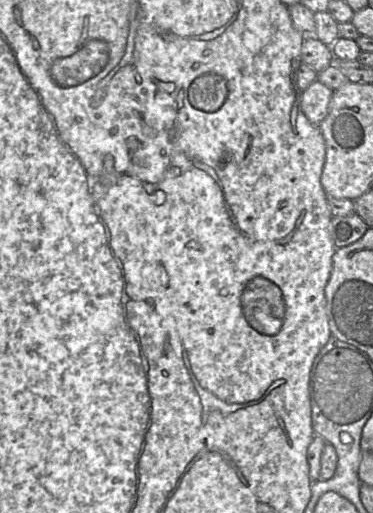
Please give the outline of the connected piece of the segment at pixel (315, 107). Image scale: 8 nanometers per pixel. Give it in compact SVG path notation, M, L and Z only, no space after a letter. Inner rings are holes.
M315 80L301 92L301 108L307 119L319 126L329 112L333 91L319 80Z

